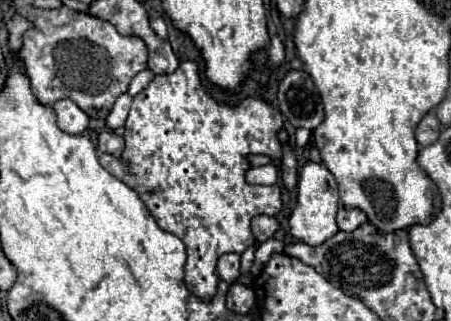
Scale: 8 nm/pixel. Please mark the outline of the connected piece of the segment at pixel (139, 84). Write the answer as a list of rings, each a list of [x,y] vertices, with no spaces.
[[[149,69],[141,71],[139,75],[135,75],[135,77],[133,77],[133,81],[131,81],[131,85],[129,85],[129,91],[127,91],[127,93],[129,93],[131,97],[135,97],[139,91],[143,91],[143,89],[151,83],[151,79],[153,79],[153,73],[151,73]]]

